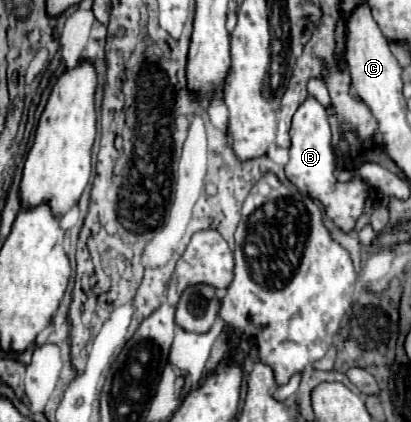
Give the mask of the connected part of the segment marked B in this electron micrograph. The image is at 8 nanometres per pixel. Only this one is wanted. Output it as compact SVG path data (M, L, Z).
M307 97L299 105L297 113L293 115L289 135L291 135L291 147L289 147L289 163L285 165L285 177L299 191L309 193L313 199L321 201L327 217L341 231L349 233L365 209L365 203L371 195L371 187L359 175L355 175L353 179L345 183L341 183L335 177L335 159L333 159L333 149L331 149L331 127L329 127L327 109L315 97Z

